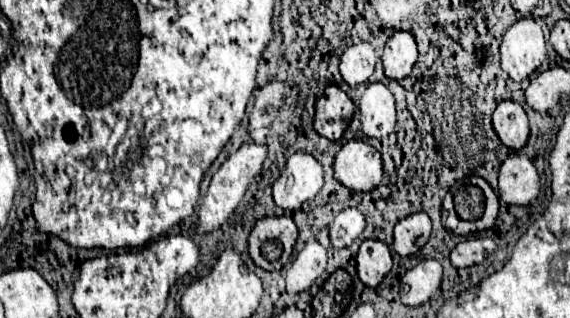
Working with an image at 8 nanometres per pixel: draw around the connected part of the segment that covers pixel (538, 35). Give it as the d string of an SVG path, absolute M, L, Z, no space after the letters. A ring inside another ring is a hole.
M531 17L521 19L507 29L507 33L503 35L503 43L501 43L501 69L513 81L527 81L533 73L538 71L539 67L547 64L546 40L543 39L543 31Z

